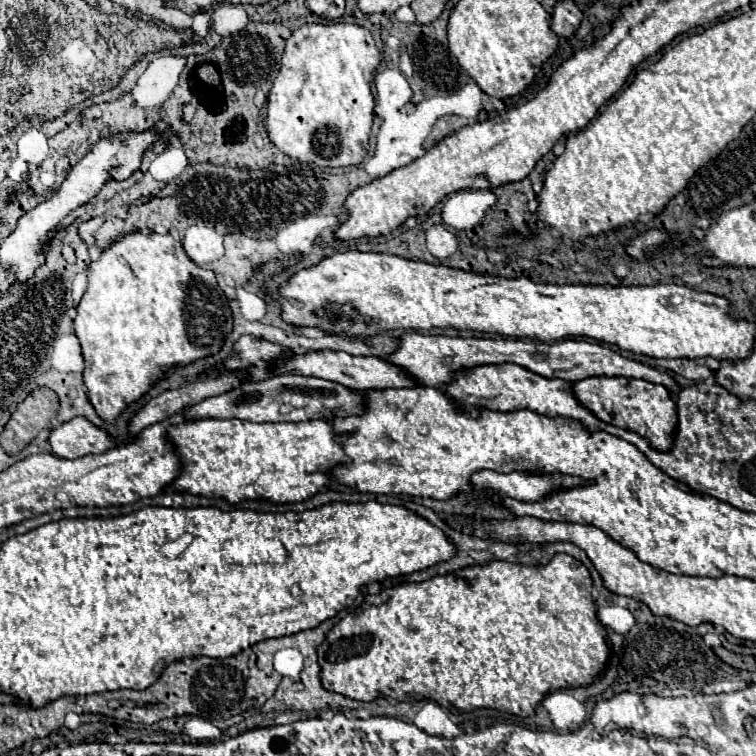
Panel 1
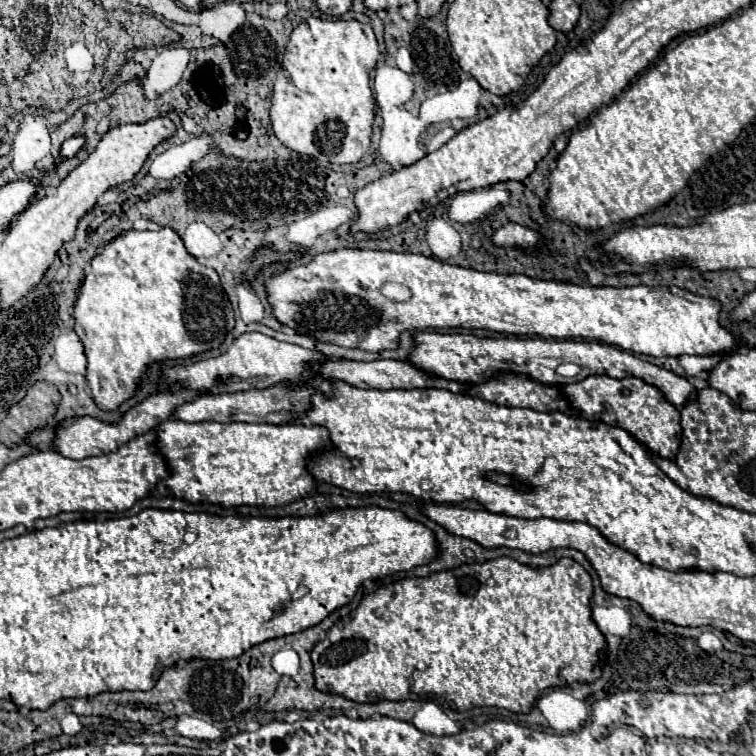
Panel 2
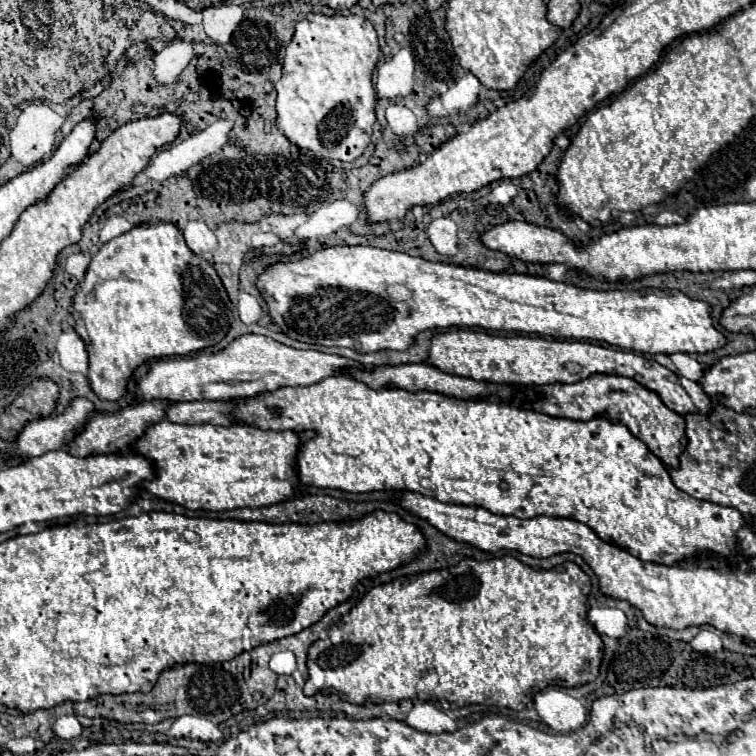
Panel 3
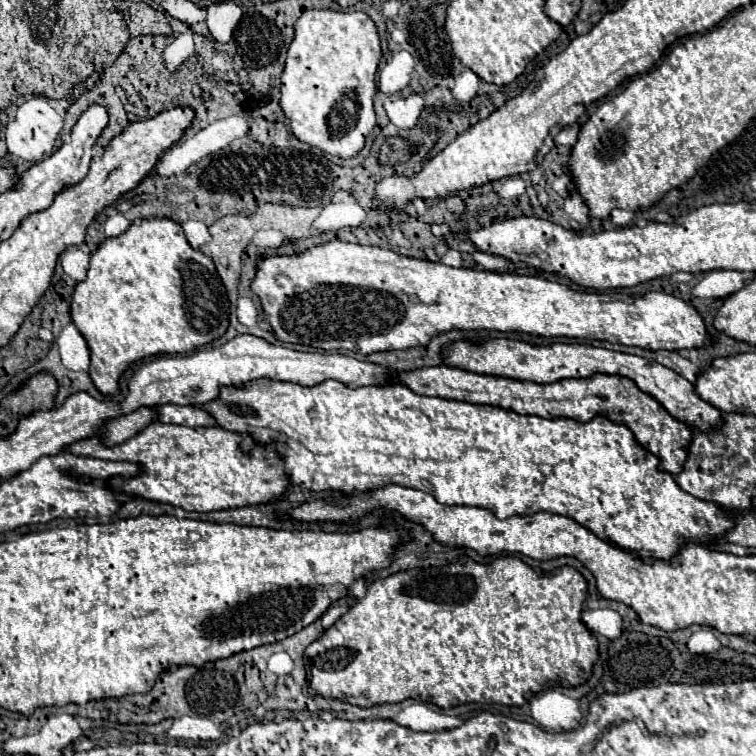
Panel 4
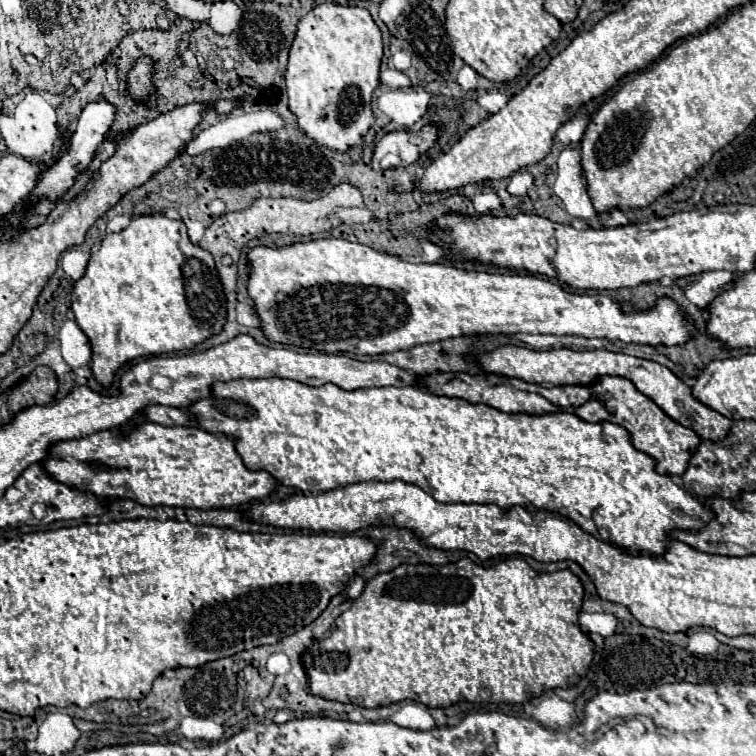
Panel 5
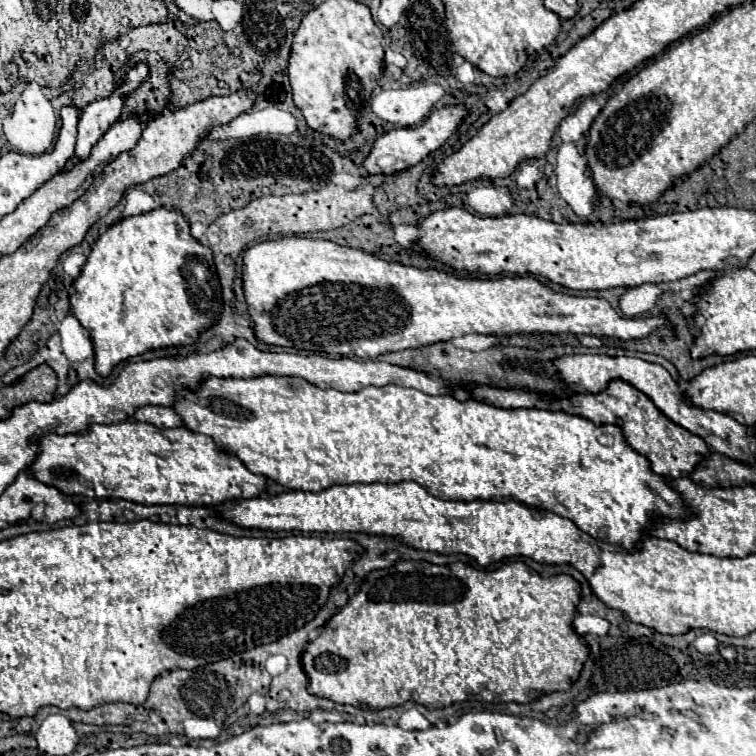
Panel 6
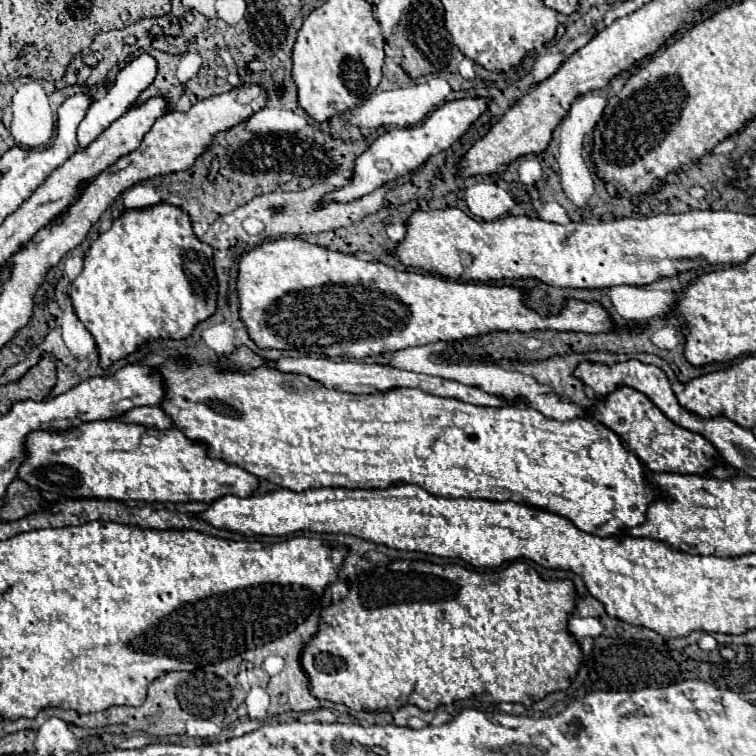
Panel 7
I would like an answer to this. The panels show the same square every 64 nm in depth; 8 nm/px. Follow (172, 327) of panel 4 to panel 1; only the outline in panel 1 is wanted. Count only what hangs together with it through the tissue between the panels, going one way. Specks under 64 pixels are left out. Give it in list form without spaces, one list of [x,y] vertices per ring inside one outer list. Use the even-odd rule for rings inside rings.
[[[130,232],[112,242],[102,258],[90,264],[88,288],[76,306],[76,312],[74,330],[86,360],[84,384],[92,406],[106,422],[114,422],[130,402],[136,402],[162,378],[162,372],[168,366],[190,364],[192,360],[216,354],[232,332],[232,310],[226,294],[218,288],[214,272],[192,262],[184,252],[182,242],[172,234]]]

